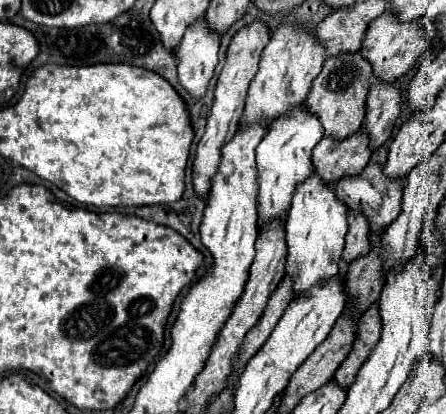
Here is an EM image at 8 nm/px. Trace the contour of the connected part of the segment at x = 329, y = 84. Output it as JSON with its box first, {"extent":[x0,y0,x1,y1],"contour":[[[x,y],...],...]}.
{"extent":[306,51,372,139],"contour":[[[342,51],[338,55],[332,55],[326,59],[320,75],[314,79],[312,89],[306,99],[308,111],[320,117],[326,135],[332,135],[334,139],[344,139],[352,135],[360,125],[364,123],[366,117],[366,97],[368,97],[368,87],[372,79],[372,65],[370,61],[360,53],[348,53]]]}

